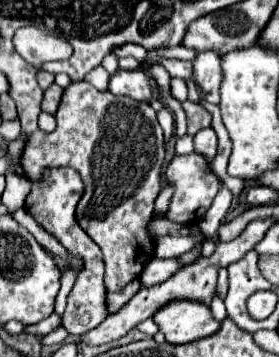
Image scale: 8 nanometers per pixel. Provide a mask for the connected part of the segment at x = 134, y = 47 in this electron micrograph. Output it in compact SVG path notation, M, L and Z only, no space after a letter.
M124 44L122 48L116 48L114 50L114 54L116 56L134 56L134 58L138 58L138 60L144 60L146 58L146 48L144 46L140 46L140 44Z

